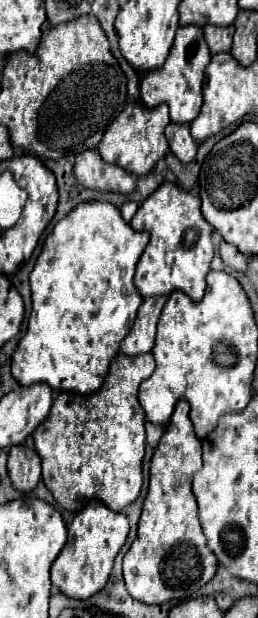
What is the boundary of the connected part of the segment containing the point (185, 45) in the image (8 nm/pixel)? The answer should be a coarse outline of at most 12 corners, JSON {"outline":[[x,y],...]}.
{"outline":[[202,27],[176,31],[162,69],[140,81],[148,107],[168,103],[174,123],[202,107],[210,49]]}

